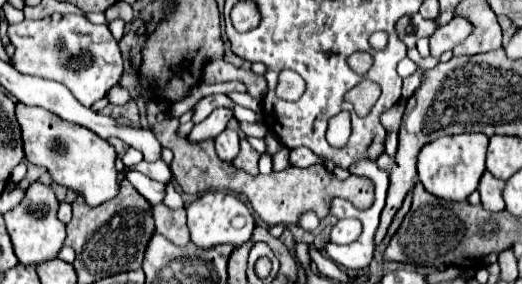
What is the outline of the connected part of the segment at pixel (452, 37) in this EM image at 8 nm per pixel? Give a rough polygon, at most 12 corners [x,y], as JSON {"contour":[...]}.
{"contour":[[465,18],[433,32],[431,56],[439,58],[471,34]]}

